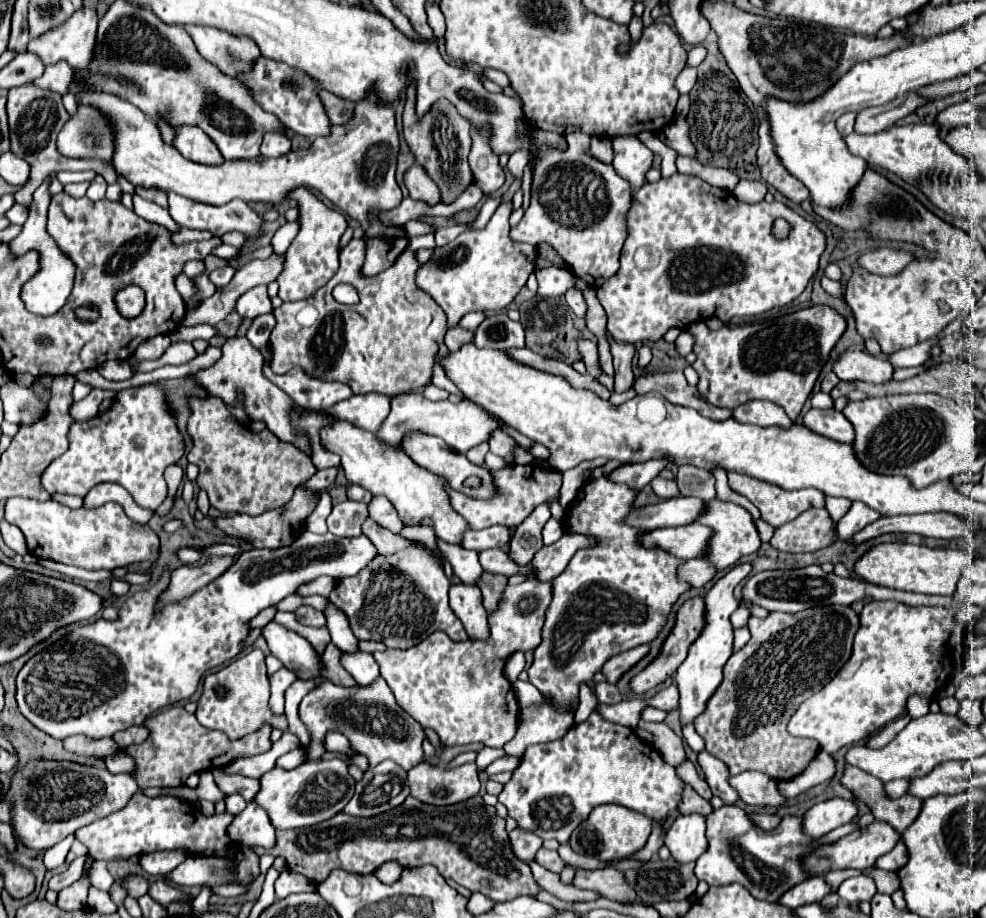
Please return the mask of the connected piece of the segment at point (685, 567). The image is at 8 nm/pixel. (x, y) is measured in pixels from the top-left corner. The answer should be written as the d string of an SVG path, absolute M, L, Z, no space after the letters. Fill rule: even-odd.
M684 560L684 564L678 570L678 578L684 582L690 582L690 586L702 588L708 580L712 580L716 570L708 562L700 560Z

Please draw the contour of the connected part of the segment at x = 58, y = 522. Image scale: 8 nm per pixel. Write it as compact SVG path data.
M10 498L6 500L6 520L24 532L30 554L86 570L114 570L142 562L150 562L154 566L160 556L160 540L156 532L152 532L146 524L136 524L126 518L122 506L116 502L102 504L96 510L72 510L54 500L38 502Z

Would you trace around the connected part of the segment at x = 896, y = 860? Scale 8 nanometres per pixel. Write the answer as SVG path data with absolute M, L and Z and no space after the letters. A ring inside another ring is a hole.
M902 840L894 846L894 850L890 854L886 854L886 870L896 872L898 868L902 868L906 864L906 854L908 854L908 850L906 850L904 840Z

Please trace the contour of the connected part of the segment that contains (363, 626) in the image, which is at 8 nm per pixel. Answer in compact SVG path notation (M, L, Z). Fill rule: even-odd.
M410 548L394 556L378 556L368 570L340 580L332 590L332 602L344 610L358 640L384 642L388 648L410 648L436 630L446 632L458 642L468 638L462 622L448 606L450 580L428 552Z

